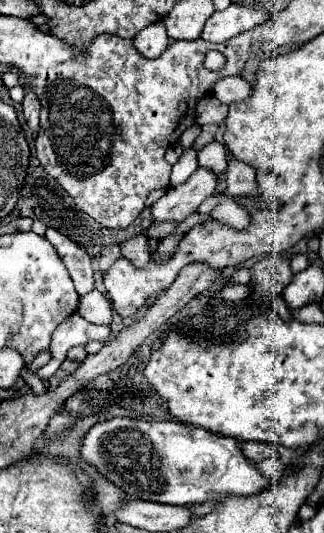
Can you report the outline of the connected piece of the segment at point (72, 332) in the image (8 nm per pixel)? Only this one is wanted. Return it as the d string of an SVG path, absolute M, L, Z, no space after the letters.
M77 313L72 314L63 324L59 324L59 328L53 330L51 346L49 346L51 360L43 368L37 370L37 376L43 378L43 380L51 378L59 370L63 360L67 358L67 350L71 346L83 346L89 340L107 342L109 340L109 332L111 332L109 326L91 324Z

